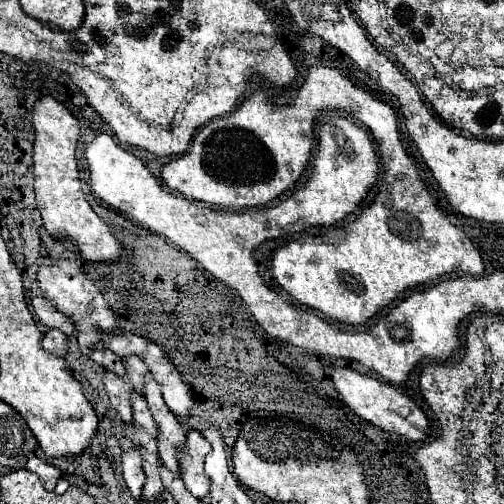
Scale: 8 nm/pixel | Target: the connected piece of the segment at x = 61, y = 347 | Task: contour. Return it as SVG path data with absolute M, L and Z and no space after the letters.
M49 328L47 334L45 334L43 340L41 340L41 346L43 346L45 350L57 352L59 356L65 356L65 350L67 350L67 336L65 336L61 330L57 330L57 328Z

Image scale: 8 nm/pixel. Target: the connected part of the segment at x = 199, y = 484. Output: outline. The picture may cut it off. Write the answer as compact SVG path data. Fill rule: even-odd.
M197 430L187 432L187 448L179 454L181 478L189 492L197 498L205 498L211 490L209 476L203 470L203 460L211 452L211 444Z

